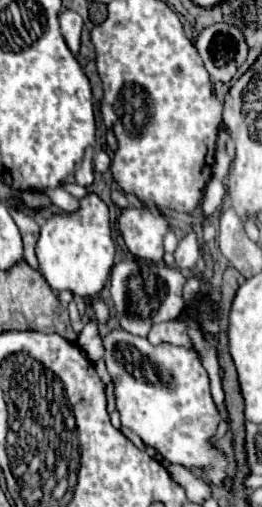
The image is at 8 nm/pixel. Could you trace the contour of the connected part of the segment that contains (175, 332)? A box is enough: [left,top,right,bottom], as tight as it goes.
[147,319,193,347]

